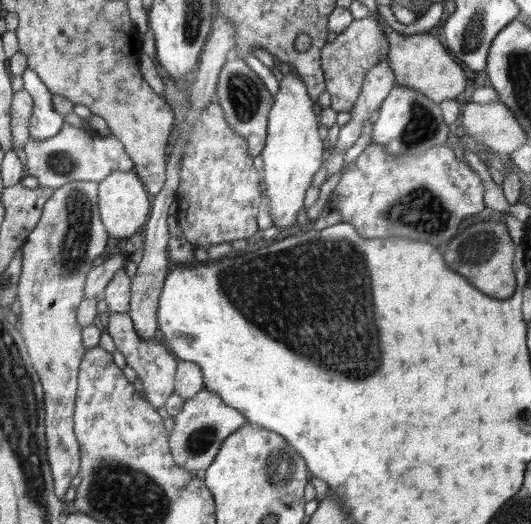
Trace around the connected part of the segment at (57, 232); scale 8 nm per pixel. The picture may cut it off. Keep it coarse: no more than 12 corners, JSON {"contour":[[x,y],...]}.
{"contour":[[99,182],[45,202],[21,246],[23,341],[44,386],[64,497],[86,352],[77,308],[109,234]]}

